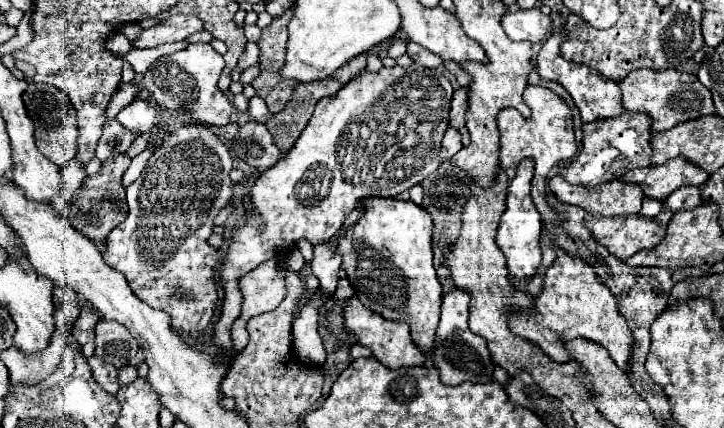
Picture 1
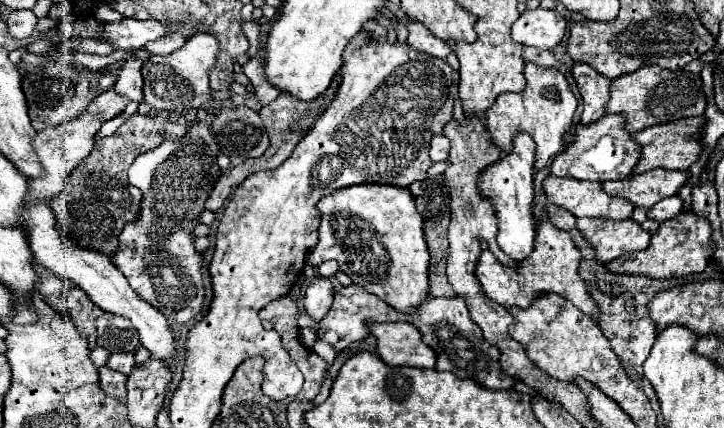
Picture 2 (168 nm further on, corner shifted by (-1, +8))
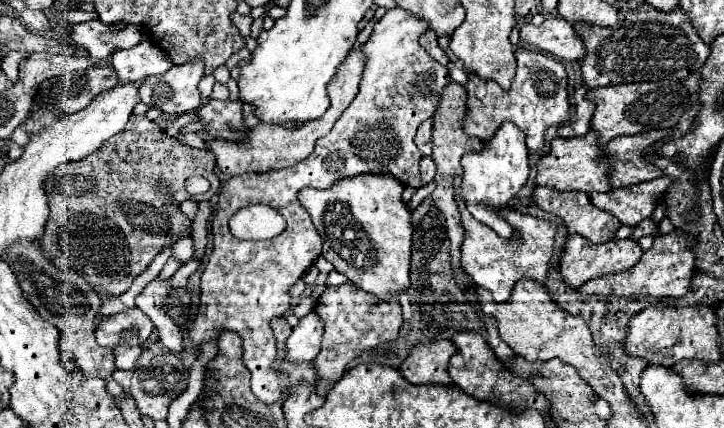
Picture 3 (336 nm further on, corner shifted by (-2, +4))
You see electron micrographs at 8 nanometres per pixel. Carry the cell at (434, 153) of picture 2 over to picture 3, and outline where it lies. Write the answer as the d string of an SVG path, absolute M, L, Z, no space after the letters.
M423 157L421 159L421 185L427 185L427 183L431 183L433 181L433 177L435 177L435 161L433 159L429 159L429 157Z

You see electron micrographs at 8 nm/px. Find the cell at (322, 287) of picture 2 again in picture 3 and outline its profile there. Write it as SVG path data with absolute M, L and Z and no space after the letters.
M309 313L299 321L291 337L287 339L287 353L283 361L291 361L291 363L313 361L319 355L321 335L323 335L321 319L315 313Z

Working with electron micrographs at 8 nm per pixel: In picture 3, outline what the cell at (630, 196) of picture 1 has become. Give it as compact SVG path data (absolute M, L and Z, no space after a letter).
M535 187L533 201L539 209L561 217L567 233L583 235L595 245L611 241L621 227L613 215L593 207L589 195L583 193L561 193L549 187Z

